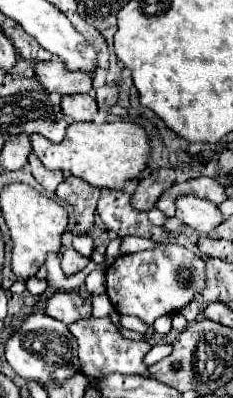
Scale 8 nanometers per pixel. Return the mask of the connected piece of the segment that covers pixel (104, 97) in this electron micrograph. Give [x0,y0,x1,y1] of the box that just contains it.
[97,86,117,114]

